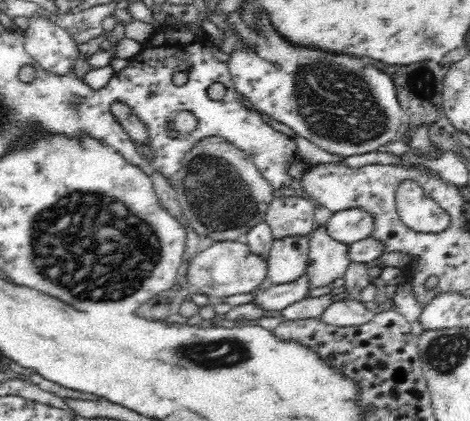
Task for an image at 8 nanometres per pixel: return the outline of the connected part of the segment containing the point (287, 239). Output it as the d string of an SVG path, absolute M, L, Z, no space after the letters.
M292 233L278 237L275 239L268 255L271 260L270 281L276 285L294 282L296 278L306 274L309 264L309 235Z

